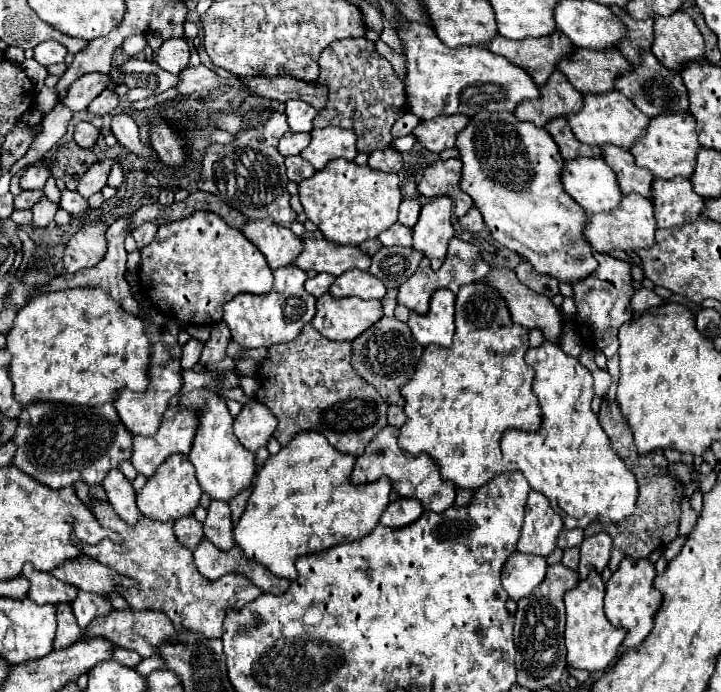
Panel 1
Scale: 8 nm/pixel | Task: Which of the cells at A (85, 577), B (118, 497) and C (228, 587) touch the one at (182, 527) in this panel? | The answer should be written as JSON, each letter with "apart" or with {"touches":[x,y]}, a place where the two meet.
{"A":"apart","B":"apart","C":{"touches":[178,539]}}

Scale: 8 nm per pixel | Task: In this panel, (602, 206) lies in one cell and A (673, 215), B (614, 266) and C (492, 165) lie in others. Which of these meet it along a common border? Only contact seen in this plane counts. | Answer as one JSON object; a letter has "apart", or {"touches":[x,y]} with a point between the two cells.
{"A":"apart","B":"apart","C":{"touches":[568,193]}}

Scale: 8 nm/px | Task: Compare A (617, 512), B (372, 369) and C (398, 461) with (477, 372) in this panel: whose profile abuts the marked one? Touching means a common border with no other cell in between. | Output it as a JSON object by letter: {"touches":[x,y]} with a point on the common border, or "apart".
{"A":{"touches":[538,404]},"B":{"touches":[410,378]},"C":{"touches":[426,454]}}

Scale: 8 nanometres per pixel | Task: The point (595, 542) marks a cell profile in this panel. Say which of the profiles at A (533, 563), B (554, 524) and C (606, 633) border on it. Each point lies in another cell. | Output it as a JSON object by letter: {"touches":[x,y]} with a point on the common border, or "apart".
{"A":"apart","B":"apart","C":{"touches":[588,574]}}

